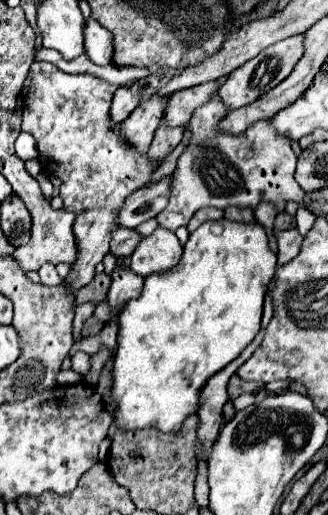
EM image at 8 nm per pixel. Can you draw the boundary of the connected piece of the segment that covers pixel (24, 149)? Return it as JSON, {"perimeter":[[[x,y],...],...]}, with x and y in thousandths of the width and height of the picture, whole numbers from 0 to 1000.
{"perimeter":[[[67,254],[49,270],[49,301],[67,305],[67,313],[85,313],[85,309],[110,309],[110,274],[91,258]]]}

